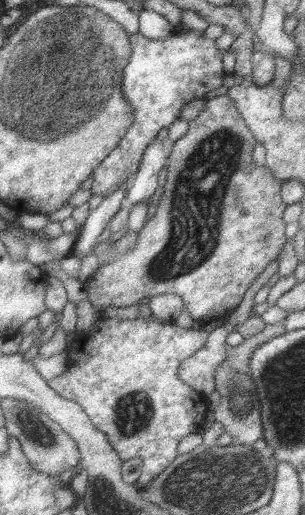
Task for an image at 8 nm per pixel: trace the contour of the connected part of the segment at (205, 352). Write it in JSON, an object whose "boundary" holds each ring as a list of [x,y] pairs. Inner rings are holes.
{"boundary":[[[235,323],[213,329],[207,337],[207,343],[181,363],[179,379],[193,391],[209,397],[215,391],[215,371],[227,359],[225,355],[229,351],[229,345],[225,343],[225,339],[237,329],[239,327]]]}

